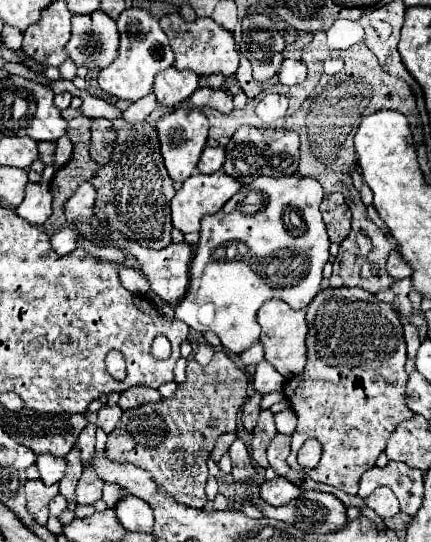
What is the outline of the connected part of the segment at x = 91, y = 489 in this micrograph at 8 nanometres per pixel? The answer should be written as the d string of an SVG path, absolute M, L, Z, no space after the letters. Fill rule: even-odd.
M85 466L79 482L77 482L77 504L95 504L101 498L101 488L103 480L97 476L93 466Z

